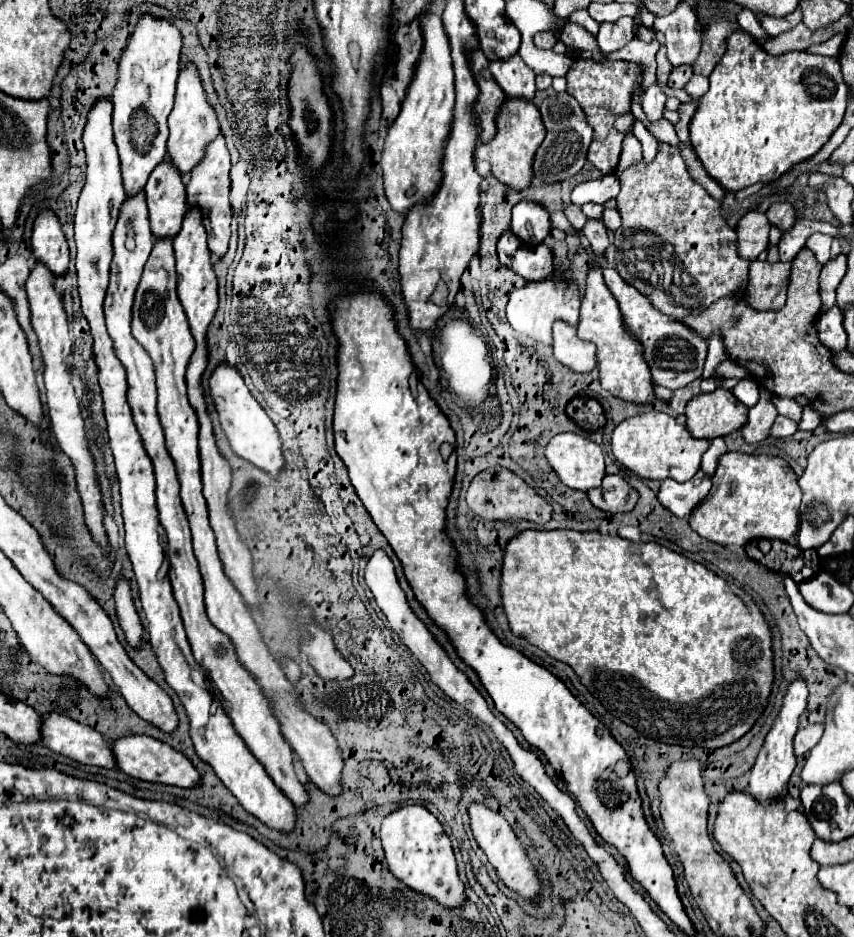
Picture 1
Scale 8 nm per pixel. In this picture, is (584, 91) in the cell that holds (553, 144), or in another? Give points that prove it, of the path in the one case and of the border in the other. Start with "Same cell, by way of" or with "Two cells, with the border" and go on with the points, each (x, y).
Two cells, with the border (566, 91), (572, 94), (573, 98), (579, 102), (594, 132), (593, 141), (588, 149), (587, 159)

